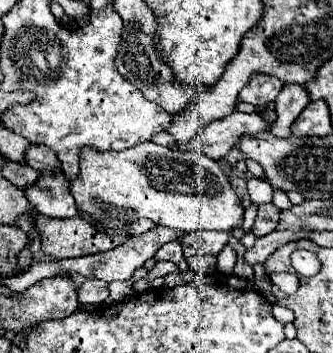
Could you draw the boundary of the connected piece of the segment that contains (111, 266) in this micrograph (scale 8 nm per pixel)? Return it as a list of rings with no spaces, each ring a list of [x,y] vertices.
[[[153,227],[151,231],[143,233],[143,235],[131,235],[123,245],[111,249],[111,251],[105,251],[105,253],[97,253],[97,255],[85,255],[85,257],[75,257],[75,259],[65,259],[65,271],[67,273],[81,273],[85,277],[95,277],[95,279],[103,279],[107,283],[113,283],[113,281],[127,281],[131,279],[133,271],[143,267],[143,263],[153,257],[157,253],[157,249],[165,243],[169,243],[171,239],[175,237],[181,237],[179,231],[175,229],[167,229],[167,227]]]

